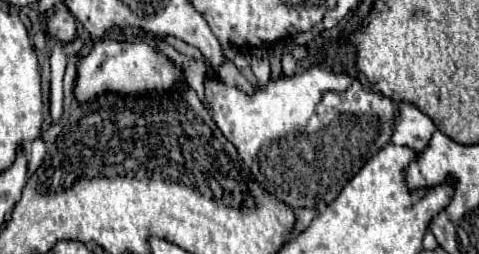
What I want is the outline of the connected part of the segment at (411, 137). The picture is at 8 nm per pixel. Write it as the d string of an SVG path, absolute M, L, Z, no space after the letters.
M399 102L399 114L393 122L393 134L391 142L397 146L407 146L411 150L421 152L431 134L435 132L435 126L429 116L425 116L419 108L407 102Z

